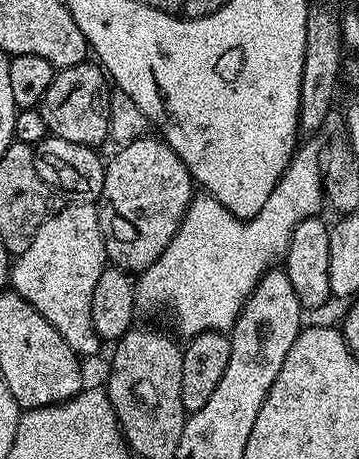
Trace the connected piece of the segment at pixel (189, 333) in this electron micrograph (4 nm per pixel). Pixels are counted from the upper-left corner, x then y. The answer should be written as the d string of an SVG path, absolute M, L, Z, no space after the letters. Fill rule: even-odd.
M298 149L285 175L277 182L277 187L267 196L267 204L254 218L236 218L219 200L204 192L198 193L187 208L177 234L171 244L160 251L147 269L136 279L137 302L142 308L165 309L177 325L176 333L188 340L203 332L219 330L227 332L239 316L249 294L257 287L259 280L269 270L274 269L289 253L289 241L295 228L303 220L320 215L323 207L323 166L321 158L313 150Z

